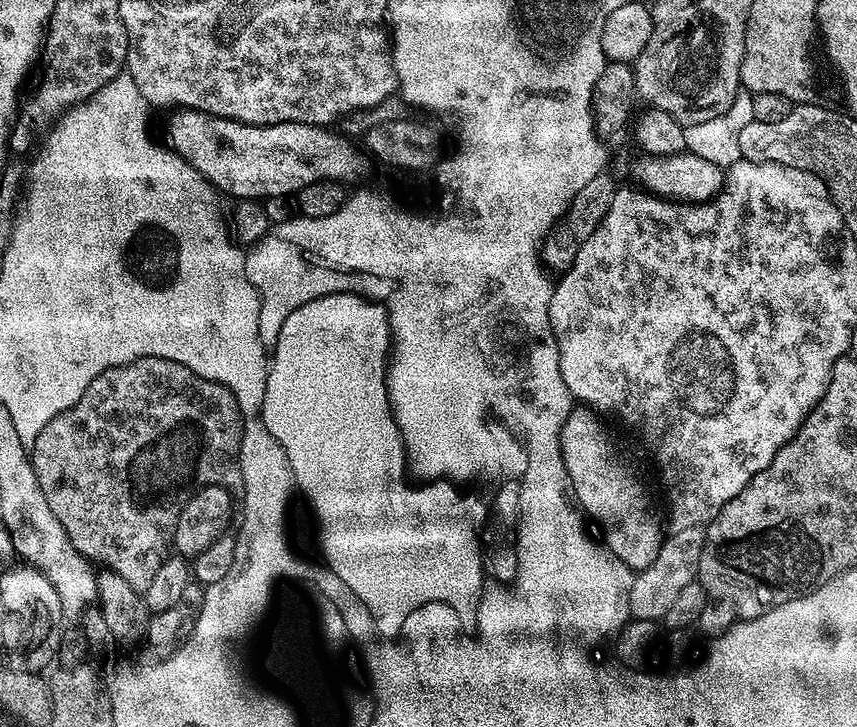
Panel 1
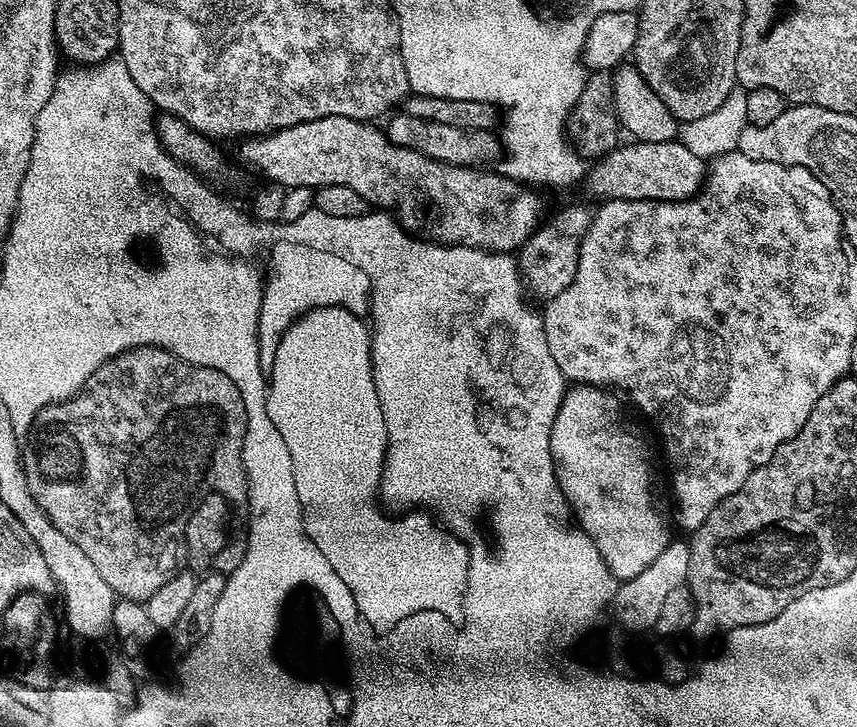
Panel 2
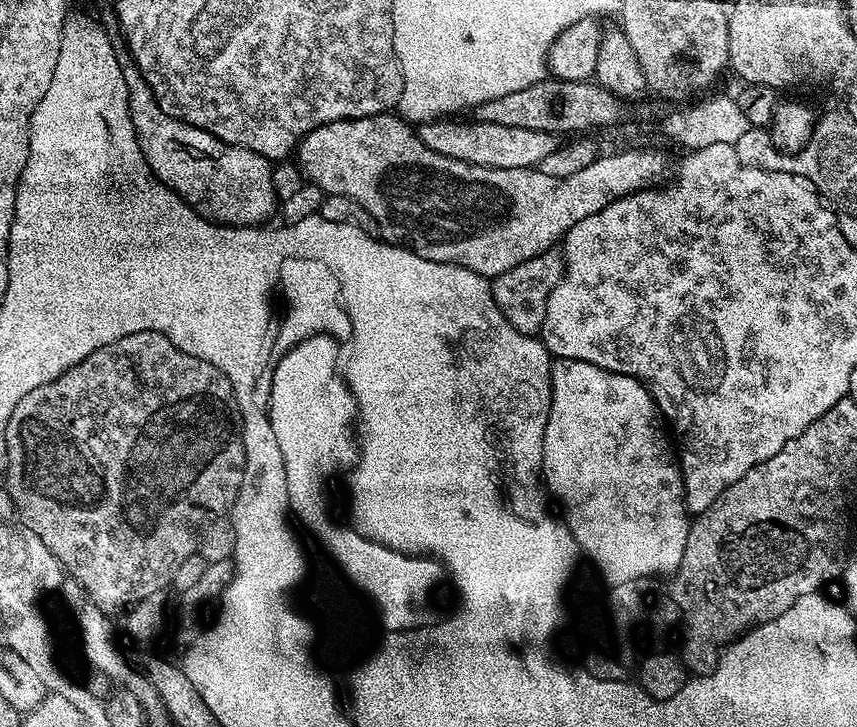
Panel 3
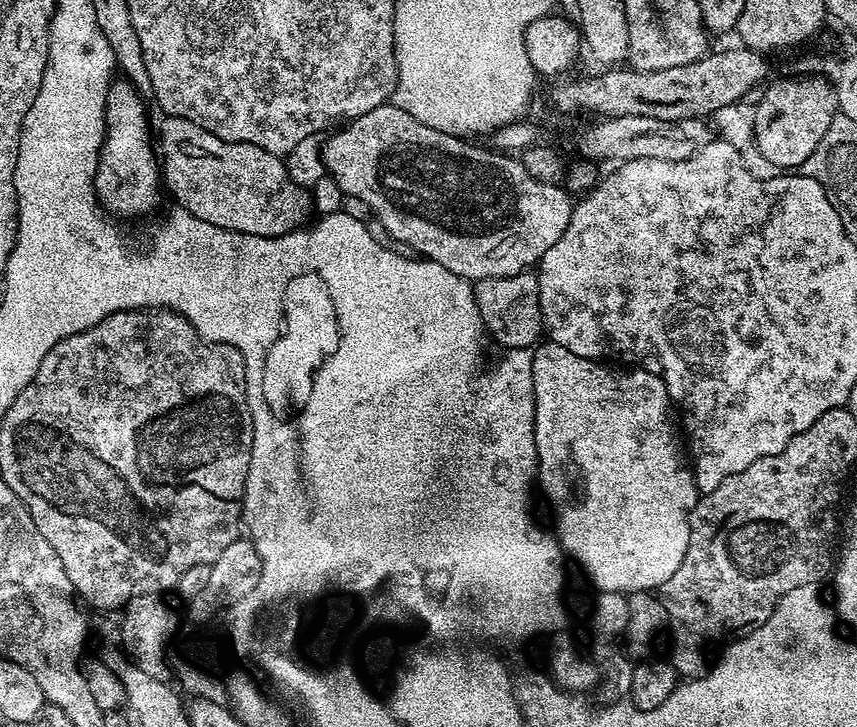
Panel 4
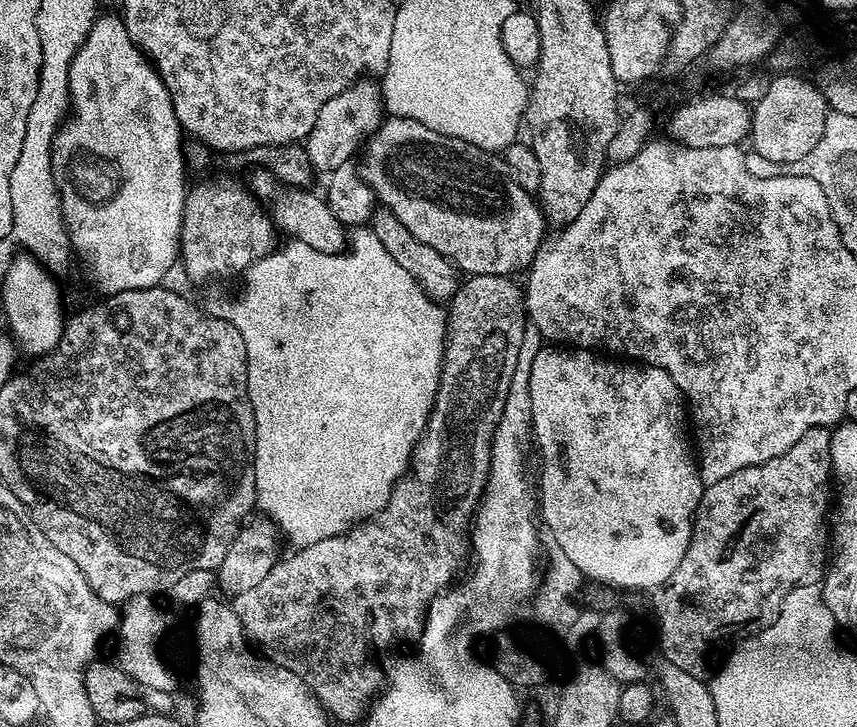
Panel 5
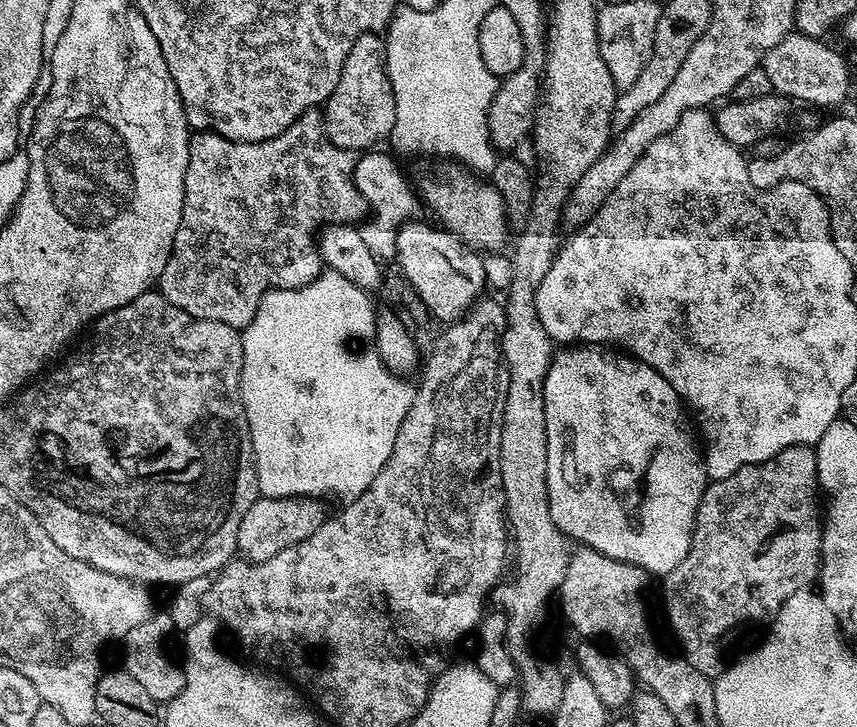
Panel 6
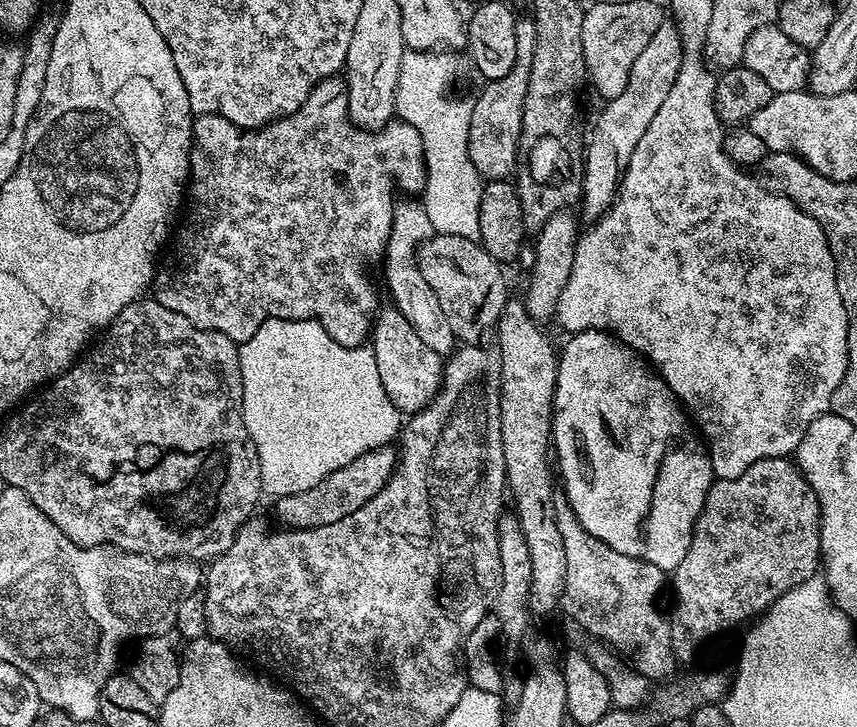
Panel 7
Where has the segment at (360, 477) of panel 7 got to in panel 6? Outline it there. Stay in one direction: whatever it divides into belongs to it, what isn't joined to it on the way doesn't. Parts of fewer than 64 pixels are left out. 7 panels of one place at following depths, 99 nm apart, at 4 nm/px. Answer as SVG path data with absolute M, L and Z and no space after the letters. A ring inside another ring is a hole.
M260 496L242 518L238 530L237 549L249 563L260 563L298 542L310 538L328 518L323 504L313 497Z

